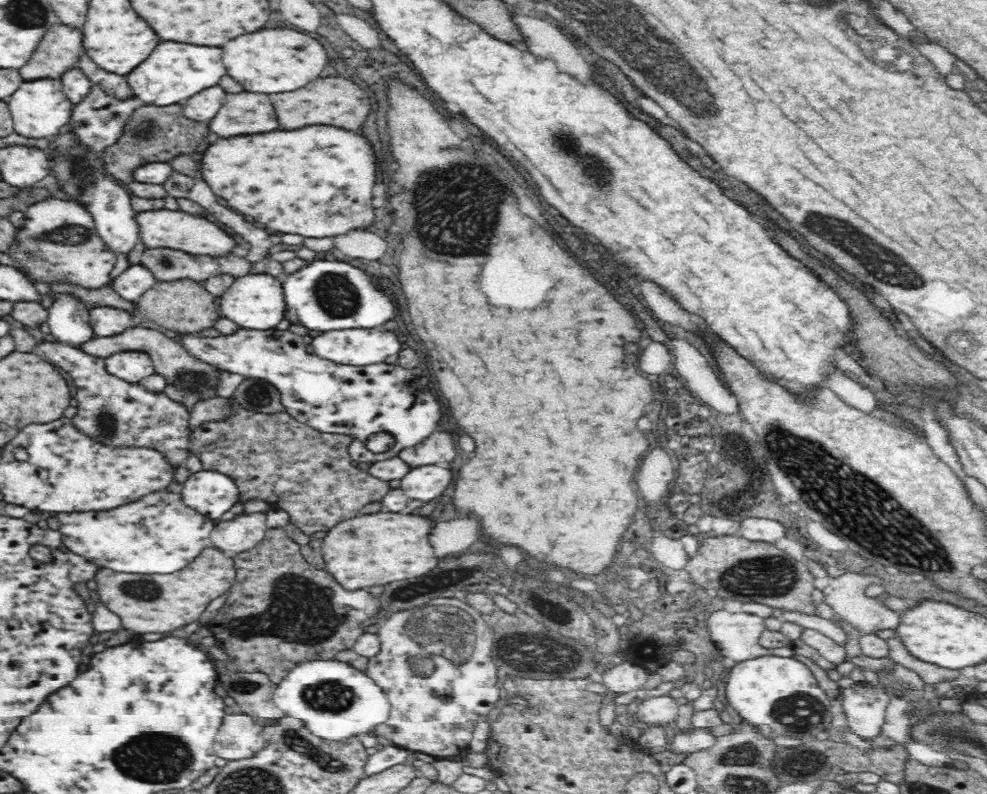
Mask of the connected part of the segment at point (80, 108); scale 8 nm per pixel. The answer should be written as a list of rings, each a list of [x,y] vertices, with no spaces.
[[[92,84],[88,94],[73,106],[68,125],[72,126],[72,130],[78,135],[82,145],[90,147],[94,153],[103,156],[105,150],[121,137],[123,126],[126,126],[127,117],[141,103],[136,97],[128,99],[114,98],[101,86]]]

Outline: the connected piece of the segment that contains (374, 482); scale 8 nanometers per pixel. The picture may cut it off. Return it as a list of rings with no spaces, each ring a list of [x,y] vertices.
[[[228,398],[231,416],[218,421],[207,421],[193,429],[191,453],[202,461],[203,470],[212,470],[228,475],[238,485],[239,500],[262,499],[274,508],[286,511],[290,521],[305,535],[313,535],[320,530],[329,530],[346,518],[358,514],[368,502],[378,502],[390,490],[388,481],[374,478],[367,471],[351,466],[351,456],[347,451],[350,437],[320,433],[318,430],[291,418],[286,412],[276,414],[256,413],[240,406],[238,401]]]

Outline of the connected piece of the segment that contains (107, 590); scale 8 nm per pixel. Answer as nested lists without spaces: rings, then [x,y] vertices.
[[[216,548],[202,550],[186,570],[178,574],[126,574],[100,568],[96,574],[99,601],[120,616],[122,628],[132,632],[170,632],[182,624],[199,620],[206,604],[235,584],[236,569],[232,555]]]

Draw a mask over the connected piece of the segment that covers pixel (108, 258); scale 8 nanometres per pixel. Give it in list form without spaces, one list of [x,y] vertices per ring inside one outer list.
[[[50,197],[31,204],[24,212],[24,228],[18,232],[18,242],[12,246],[12,258],[50,258],[30,260],[32,274],[26,274],[30,282],[42,280],[68,280],[72,284],[98,289],[110,284],[110,270],[116,264],[117,255],[106,248],[98,230],[94,230],[94,219],[82,206],[74,202]]]

